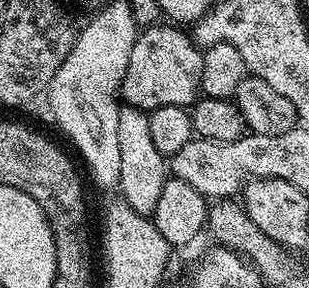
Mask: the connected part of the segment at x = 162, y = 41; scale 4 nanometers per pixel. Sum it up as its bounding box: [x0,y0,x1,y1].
[121,23,203,111]

